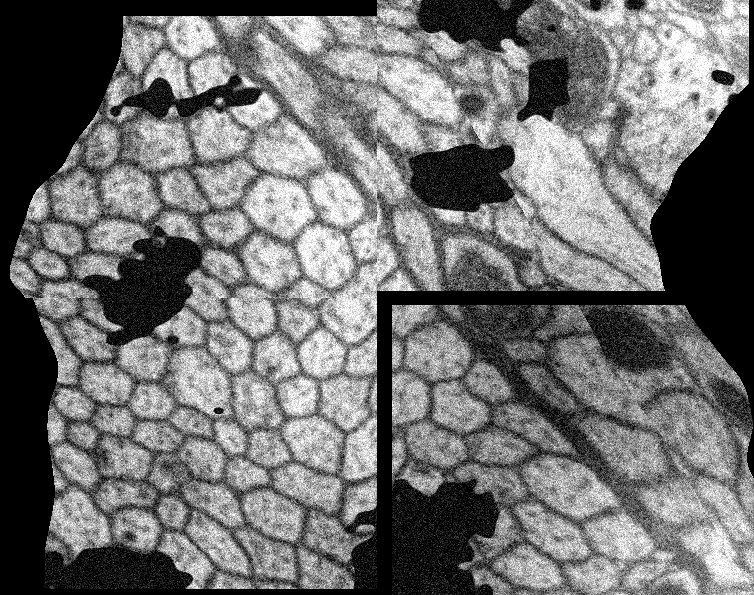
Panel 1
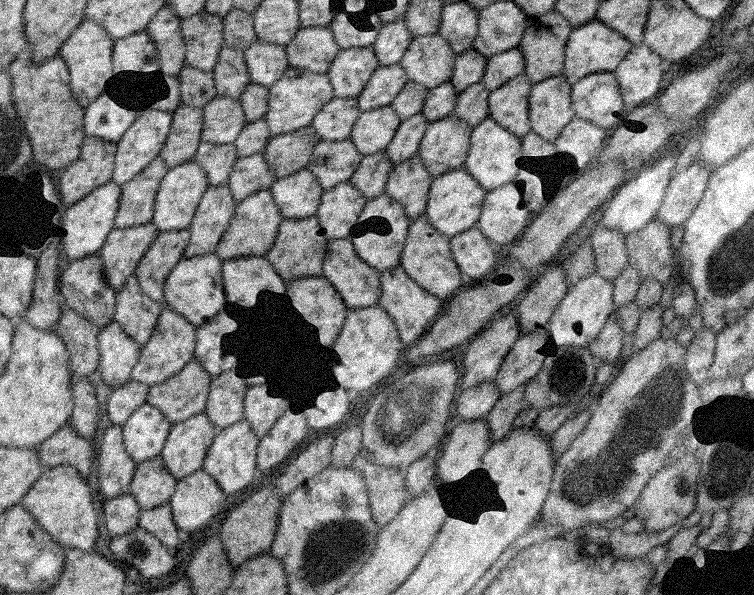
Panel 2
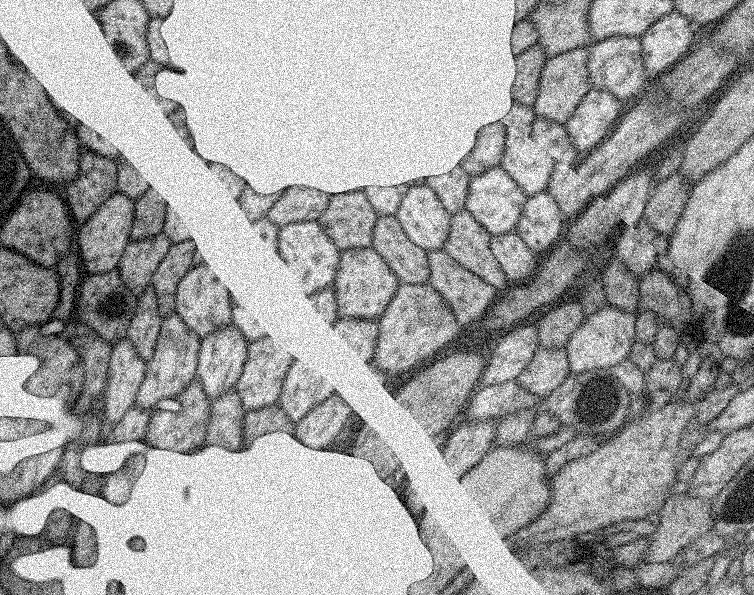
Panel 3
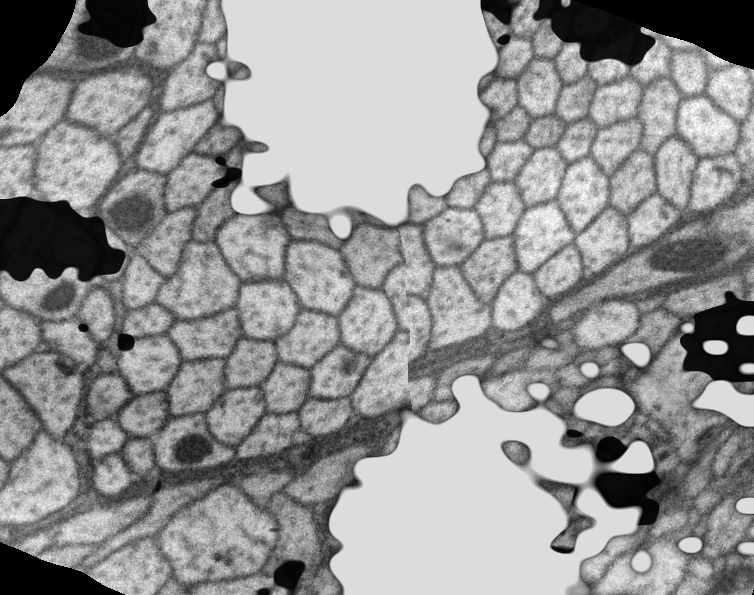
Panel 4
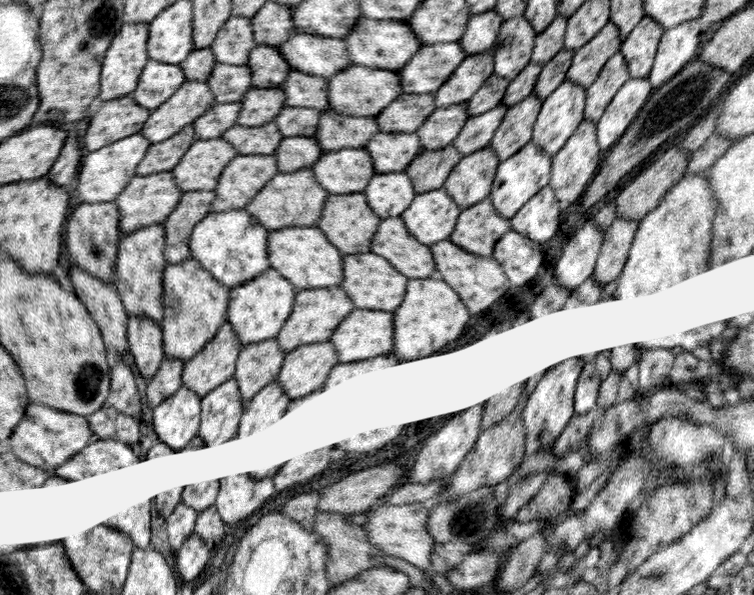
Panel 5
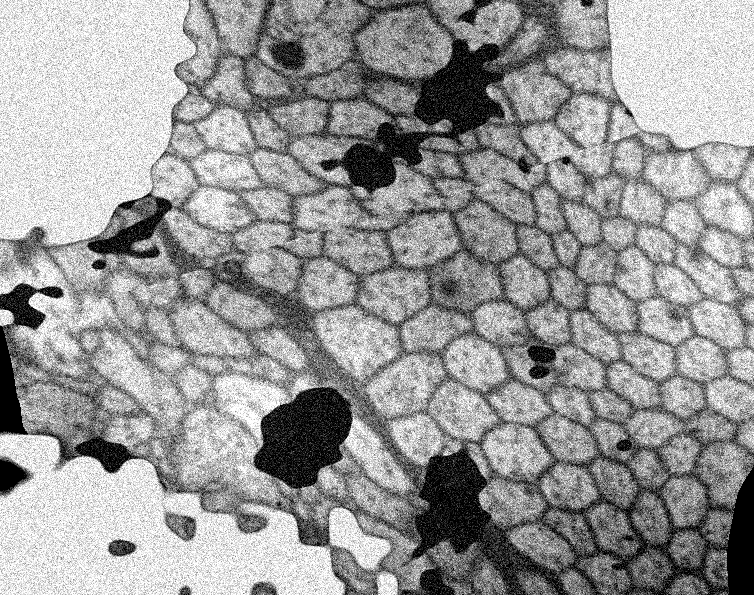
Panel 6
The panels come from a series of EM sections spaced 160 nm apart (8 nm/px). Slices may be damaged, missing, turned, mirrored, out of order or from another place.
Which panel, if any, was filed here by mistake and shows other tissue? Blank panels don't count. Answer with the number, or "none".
none

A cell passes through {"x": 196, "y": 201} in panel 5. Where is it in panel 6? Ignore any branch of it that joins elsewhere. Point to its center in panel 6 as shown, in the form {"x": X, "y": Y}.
{"x": 434, "y": 164}

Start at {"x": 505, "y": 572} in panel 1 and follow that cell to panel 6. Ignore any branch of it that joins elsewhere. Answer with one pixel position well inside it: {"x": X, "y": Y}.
{"x": 226, "y": 130}

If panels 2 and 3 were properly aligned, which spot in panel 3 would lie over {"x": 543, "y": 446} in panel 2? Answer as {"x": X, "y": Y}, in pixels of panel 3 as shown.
{"x": 563, "y": 444}

